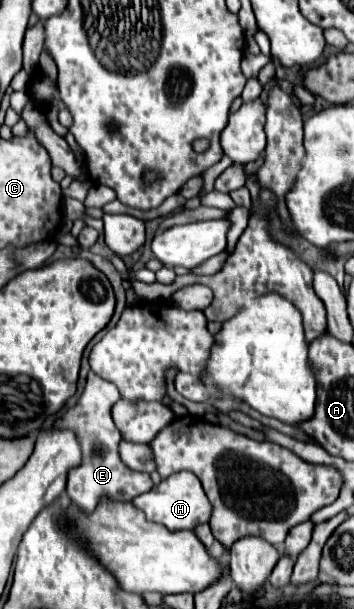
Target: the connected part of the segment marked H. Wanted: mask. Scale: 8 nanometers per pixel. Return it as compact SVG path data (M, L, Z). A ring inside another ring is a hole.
M178 472L162 480L150 492L144 492L132 500L132 504L146 514L146 520L166 526L168 530L194 530L196 524L208 522L210 502L202 490L200 480L192 472Z

